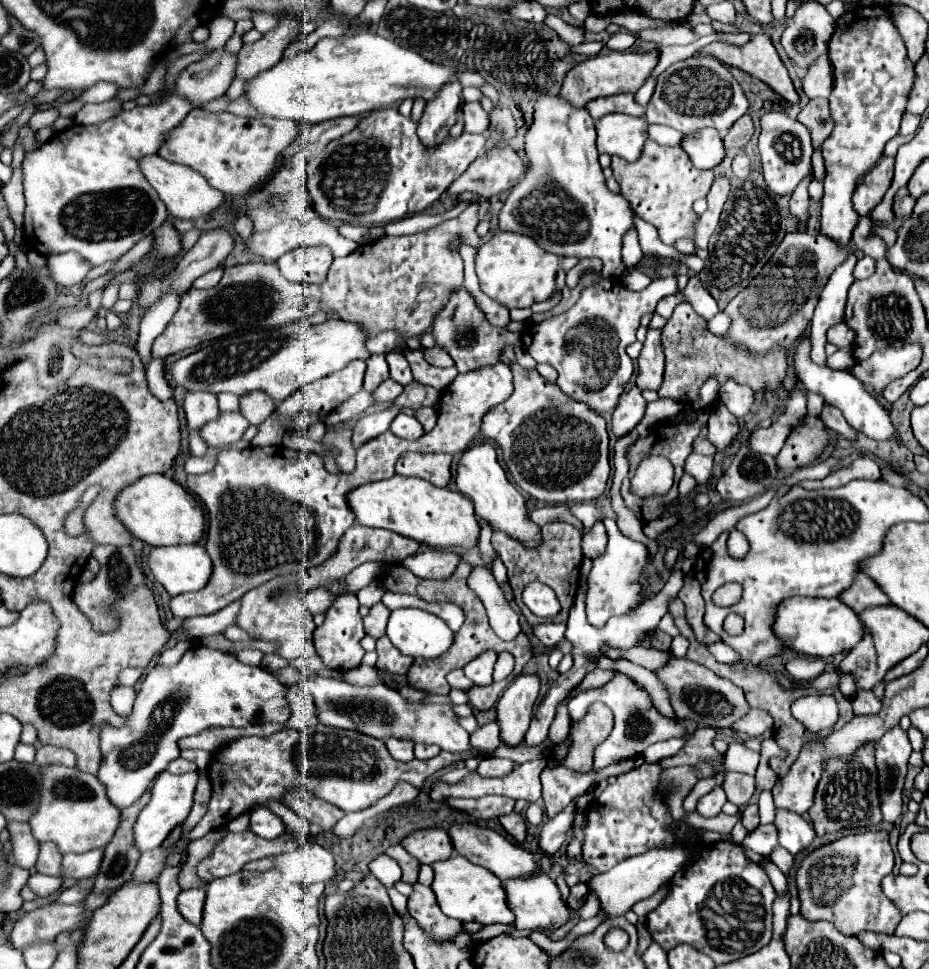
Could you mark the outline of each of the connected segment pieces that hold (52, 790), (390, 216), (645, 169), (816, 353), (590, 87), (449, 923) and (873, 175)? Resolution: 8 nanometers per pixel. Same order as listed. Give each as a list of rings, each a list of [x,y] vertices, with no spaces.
[[[50,766],[42,772],[42,800],[38,812],[30,818],[32,834],[36,840],[52,840],[62,854],[82,854],[94,848],[104,848],[118,824],[120,810],[108,800],[106,788],[92,774],[82,774],[76,768]]]
[[[384,108],[384,110],[378,110],[378,112],[370,112],[364,120],[358,122],[358,126],[356,126],[354,130],[350,130],[350,132],[342,134],[340,138],[332,140],[332,142],[322,150],[322,154],[318,154],[318,156],[312,160],[310,172],[314,172],[314,174],[308,178],[308,194],[310,194],[312,206],[314,206],[314,210],[318,212],[318,216],[322,216],[324,220],[344,220],[344,222],[360,224],[360,226],[366,226],[366,224],[388,224],[388,222],[394,222],[394,220],[404,218],[406,214],[422,212],[422,210],[426,210],[428,206],[432,206],[436,200],[440,200],[440,196],[448,190],[448,186],[480,156],[480,152],[484,152],[486,140],[488,140],[486,134],[468,134],[468,132],[464,132],[460,138],[446,138],[446,144],[442,144],[442,148],[438,148],[438,152],[434,152],[434,156],[426,156],[426,152],[422,152],[422,144],[420,144],[420,140],[418,140],[416,124],[412,122],[412,118],[404,118],[396,108]]]
[[[652,140],[646,142],[646,148],[636,162],[626,162],[618,156],[612,158],[612,174],[620,184],[620,194],[630,200],[634,214],[650,222],[664,244],[674,244],[676,240],[688,238],[694,240],[694,224],[698,215],[693,210],[694,200],[706,198],[714,182],[714,170],[698,170],[690,162],[690,156],[682,148],[660,146]]]
[[[852,254],[842,266],[836,268],[834,276],[830,276],[826,288],[820,294],[820,302],[816,306],[810,326],[810,344],[812,344],[810,354],[816,364],[826,364],[826,354],[824,354],[826,330],[842,322],[848,288],[854,282],[854,266],[856,266],[856,256]]]
[[[660,50],[598,54],[594,58],[588,58],[588,60],[576,64],[566,74],[560,94],[566,100],[572,100],[572,104],[578,104],[578,106],[584,106],[588,100],[594,100],[598,96],[612,96],[612,94],[622,94],[622,92],[632,92],[634,94],[650,78],[652,70],[658,64],[658,56],[660,56]]]
[[[414,882],[412,888],[414,890],[408,896],[408,912],[430,938],[436,942],[450,942],[454,936],[464,932],[464,924],[460,920],[450,920],[442,914],[430,886]]]
[[[884,156],[878,164],[878,168],[872,168],[864,178],[862,184],[858,184],[854,192],[854,210],[860,216],[868,216],[868,212],[882,202],[886,190],[890,188],[894,176],[894,158]]]

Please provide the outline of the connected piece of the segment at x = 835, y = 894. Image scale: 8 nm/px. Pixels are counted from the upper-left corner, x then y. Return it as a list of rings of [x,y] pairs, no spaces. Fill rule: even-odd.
[[[868,830],[856,836],[848,836],[836,840],[828,846],[822,846],[810,852],[796,874],[798,898],[800,898],[800,914],[806,920],[826,920],[832,922],[842,934],[856,936],[860,932],[878,932],[878,934],[894,934],[902,914],[890,900],[884,896],[880,888],[882,876],[890,874],[894,868],[894,854],[888,844],[888,832],[884,830]],[[814,884],[814,898],[812,898]]]

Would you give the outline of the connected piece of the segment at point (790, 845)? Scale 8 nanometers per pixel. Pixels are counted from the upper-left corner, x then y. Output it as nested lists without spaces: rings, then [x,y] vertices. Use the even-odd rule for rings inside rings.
[[[776,810],[776,822],[778,824],[778,842],[784,846],[792,856],[808,850],[816,838],[814,828],[798,814]]]

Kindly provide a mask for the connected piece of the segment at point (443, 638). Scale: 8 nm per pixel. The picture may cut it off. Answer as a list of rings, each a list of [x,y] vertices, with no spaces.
[[[418,608],[394,610],[386,636],[406,656],[436,658],[452,644],[452,630],[434,614]]]

